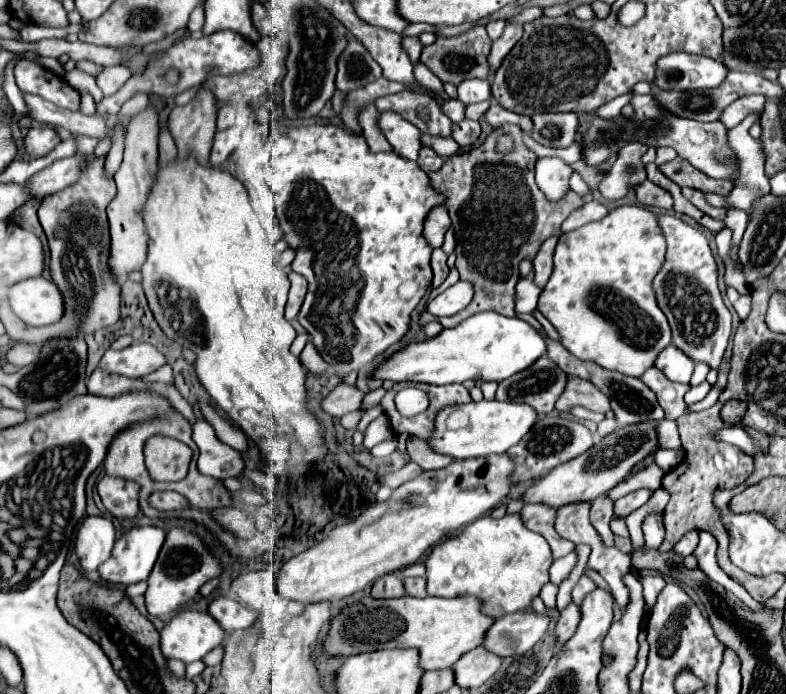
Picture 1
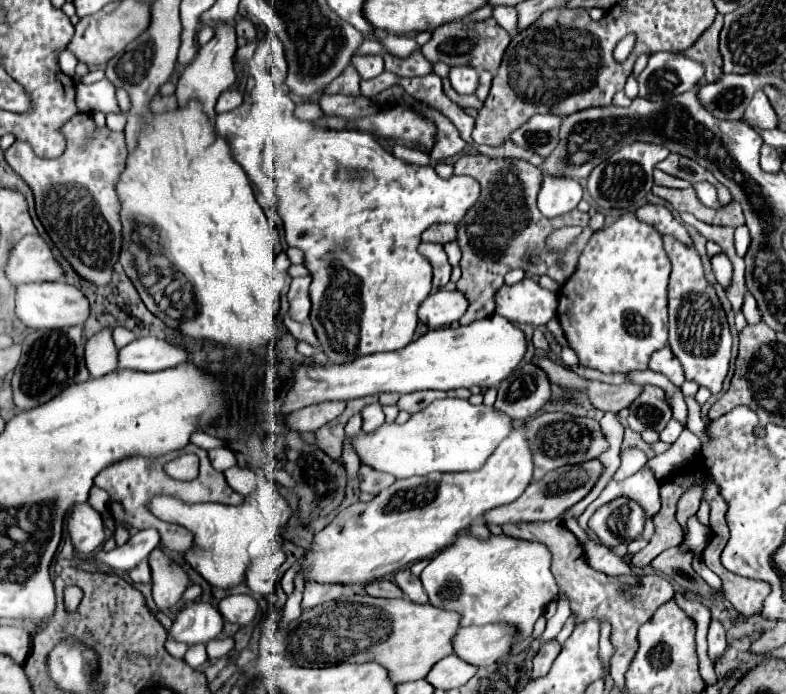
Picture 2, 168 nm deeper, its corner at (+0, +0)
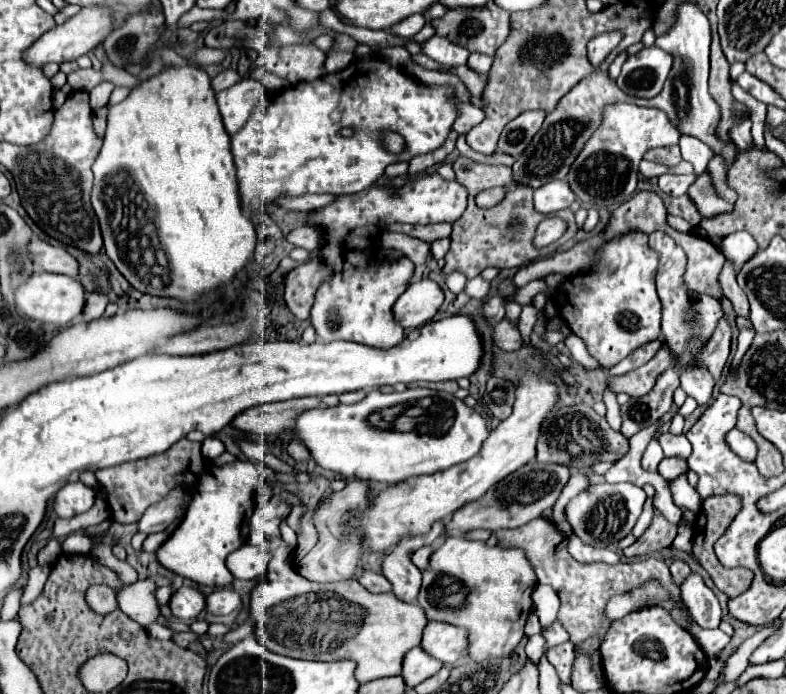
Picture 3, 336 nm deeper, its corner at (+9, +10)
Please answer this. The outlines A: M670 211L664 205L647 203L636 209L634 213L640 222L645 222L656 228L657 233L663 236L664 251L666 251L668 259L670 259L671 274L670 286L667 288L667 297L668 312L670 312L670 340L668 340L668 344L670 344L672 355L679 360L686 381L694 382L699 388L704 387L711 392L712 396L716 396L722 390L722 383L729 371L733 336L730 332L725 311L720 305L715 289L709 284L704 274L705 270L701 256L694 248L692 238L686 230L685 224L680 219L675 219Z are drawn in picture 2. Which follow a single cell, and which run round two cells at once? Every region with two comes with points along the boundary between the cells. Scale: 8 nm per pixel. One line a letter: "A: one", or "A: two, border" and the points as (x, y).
A: two, border (663, 237), (666, 234), (670, 234), (684, 244), (693, 246)

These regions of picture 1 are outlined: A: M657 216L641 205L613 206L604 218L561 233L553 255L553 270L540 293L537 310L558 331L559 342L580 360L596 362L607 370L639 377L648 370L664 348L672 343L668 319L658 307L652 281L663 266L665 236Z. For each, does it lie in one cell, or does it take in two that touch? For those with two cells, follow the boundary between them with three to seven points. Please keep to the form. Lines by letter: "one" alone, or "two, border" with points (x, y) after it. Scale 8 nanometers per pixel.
A: one

